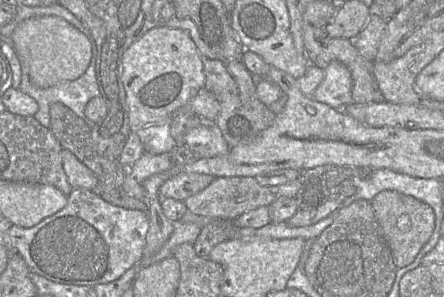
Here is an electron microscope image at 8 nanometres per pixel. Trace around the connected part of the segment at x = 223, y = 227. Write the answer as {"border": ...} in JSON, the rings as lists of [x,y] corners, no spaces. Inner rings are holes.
{"border":[[[213,219],[201,228],[194,242],[194,250],[200,257],[209,257],[214,246],[223,241],[237,238],[238,228],[233,220]]]}

